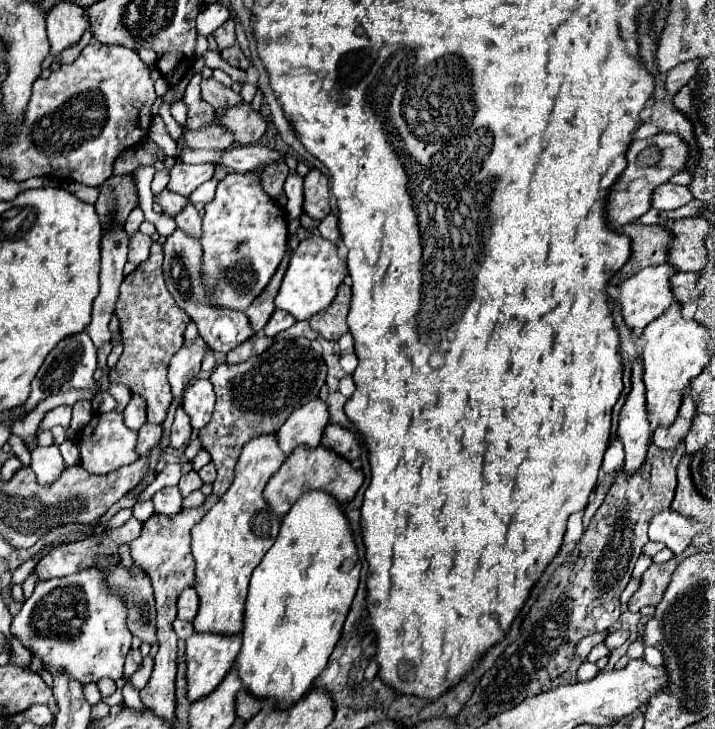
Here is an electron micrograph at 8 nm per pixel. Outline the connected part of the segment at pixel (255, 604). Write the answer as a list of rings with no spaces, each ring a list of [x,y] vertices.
[[[307,492],[307,496],[301,496],[283,518],[275,544],[251,576],[243,614],[243,646],[235,666],[249,694],[255,698],[273,698],[281,710],[287,710],[307,694],[315,678],[325,670],[341,636],[345,616],[359,586],[359,570],[357,546],[341,506],[323,492]]]

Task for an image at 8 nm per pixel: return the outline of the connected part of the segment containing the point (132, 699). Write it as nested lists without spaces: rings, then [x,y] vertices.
[[[125,676],[125,686],[123,686],[123,700],[125,700],[125,706],[131,706],[135,710],[143,710],[145,708],[141,698],[139,698],[139,690],[129,684],[127,676]]]

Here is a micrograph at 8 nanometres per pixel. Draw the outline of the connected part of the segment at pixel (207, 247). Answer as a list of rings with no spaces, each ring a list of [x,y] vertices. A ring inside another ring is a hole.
[[[259,172],[255,174],[227,174],[215,192],[215,198],[205,206],[203,218],[203,274],[205,284],[213,290],[213,304],[231,310],[247,310],[249,304],[261,294],[271,276],[275,274],[283,252],[287,250],[287,212],[263,192]]]

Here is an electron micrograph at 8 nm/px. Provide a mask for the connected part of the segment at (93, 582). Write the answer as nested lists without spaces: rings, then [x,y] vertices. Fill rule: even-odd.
[[[83,570],[39,582],[33,596],[23,602],[21,612],[13,618],[11,636],[41,658],[43,664],[81,684],[97,682],[105,676],[119,680],[123,676],[125,656],[131,650],[131,632],[125,624],[125,610],[121,596],[105,588],[99,570]]]

